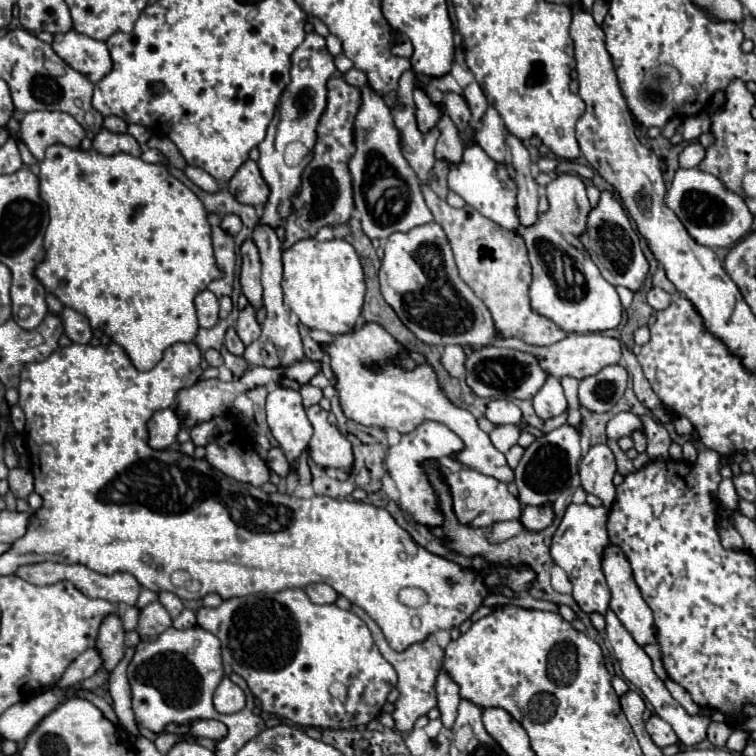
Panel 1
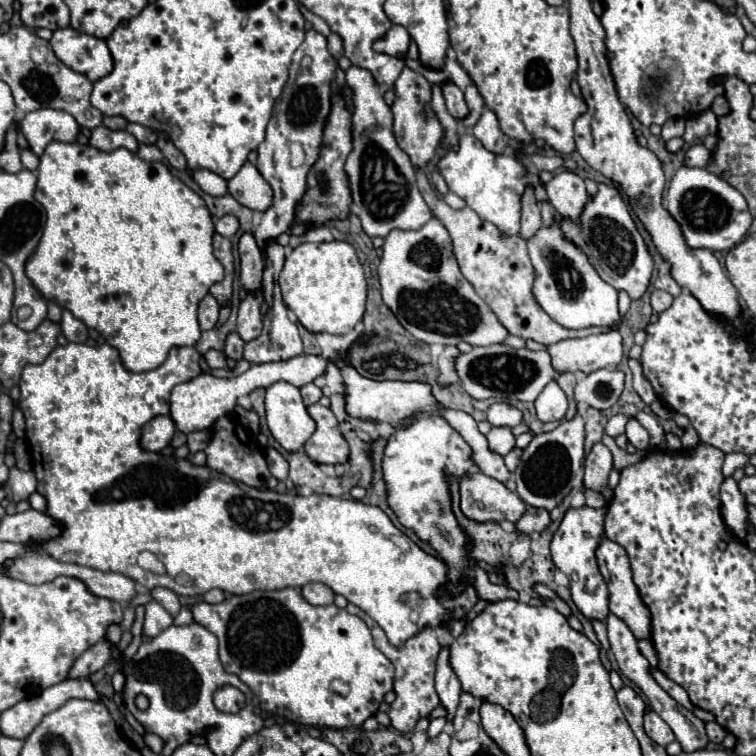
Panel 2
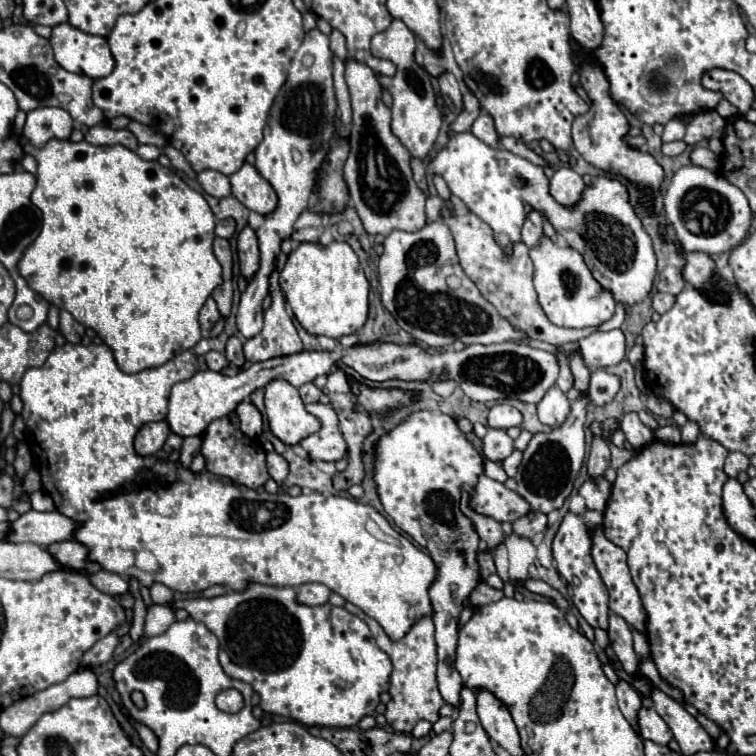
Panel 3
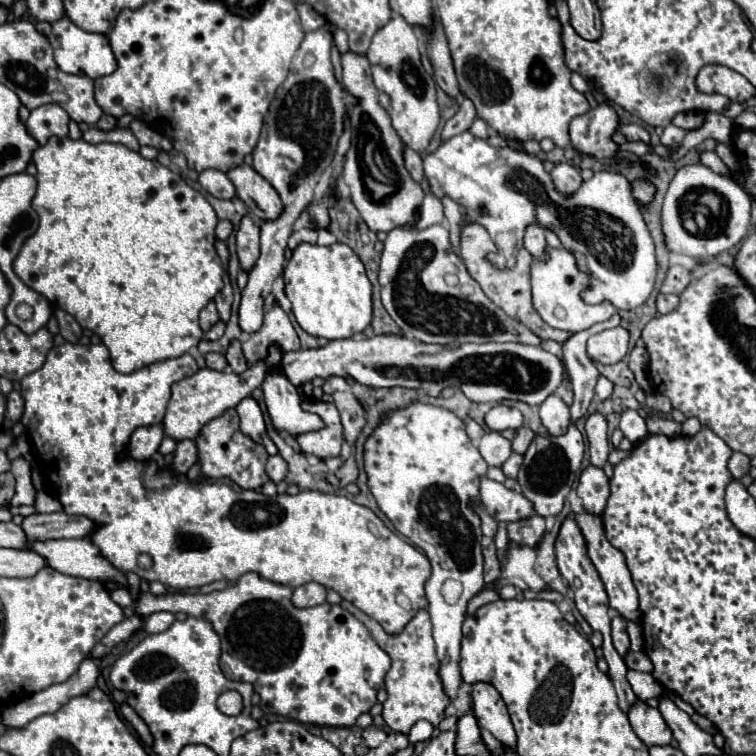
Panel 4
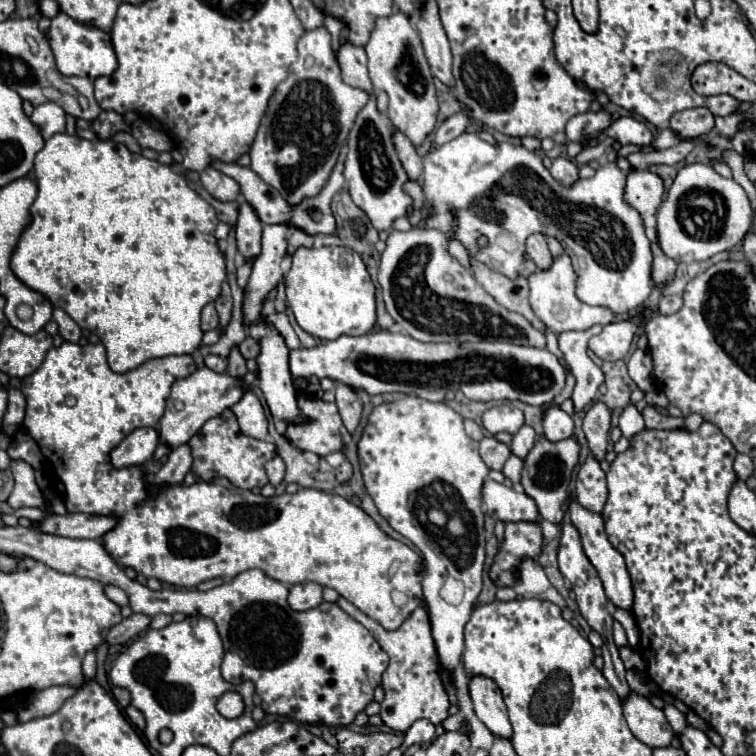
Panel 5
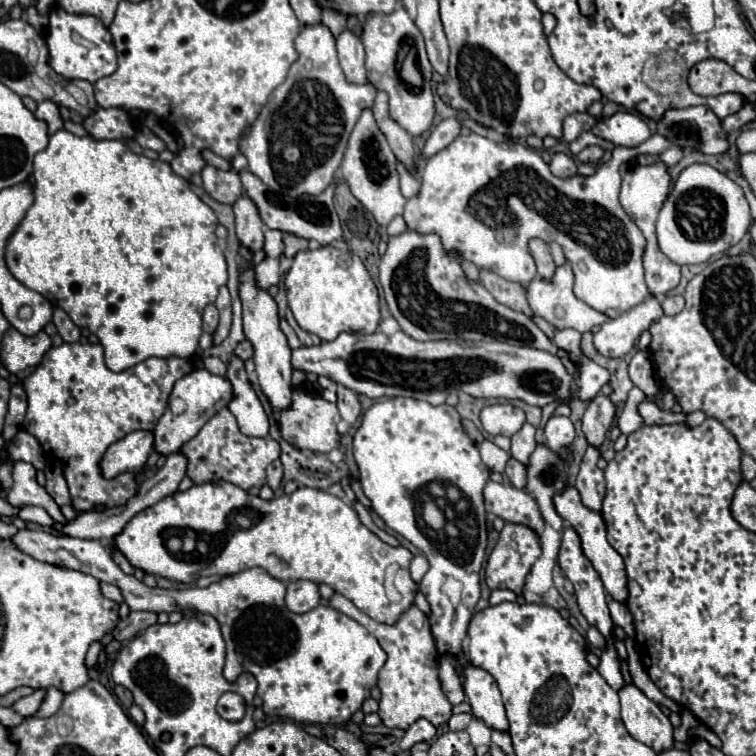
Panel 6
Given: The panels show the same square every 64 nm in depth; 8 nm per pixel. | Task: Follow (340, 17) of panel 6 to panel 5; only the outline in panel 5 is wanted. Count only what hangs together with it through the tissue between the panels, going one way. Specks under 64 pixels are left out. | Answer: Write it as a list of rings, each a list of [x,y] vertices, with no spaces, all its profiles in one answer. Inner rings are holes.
[[[326,16],[324,26],[326,26],[328,32],[332,34],[332,48],[334,48],[334,52],[336,52],[336,50],[340,48],[340,44],[338,44],[338,36],[340,36],[340,30],[344,28],[344,24],[342,24],[338,18],[334,18],[334,16]]]

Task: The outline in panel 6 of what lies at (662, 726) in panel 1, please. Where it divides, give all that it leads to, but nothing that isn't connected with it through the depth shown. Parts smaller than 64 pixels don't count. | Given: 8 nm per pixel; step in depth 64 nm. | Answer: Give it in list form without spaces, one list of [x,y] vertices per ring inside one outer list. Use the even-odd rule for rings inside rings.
[[[624,686],[620,692],[622,720],[632,738],[648,744],[652,750],[670,750],[674,744],[672,724],[668,716],[636,686]]]

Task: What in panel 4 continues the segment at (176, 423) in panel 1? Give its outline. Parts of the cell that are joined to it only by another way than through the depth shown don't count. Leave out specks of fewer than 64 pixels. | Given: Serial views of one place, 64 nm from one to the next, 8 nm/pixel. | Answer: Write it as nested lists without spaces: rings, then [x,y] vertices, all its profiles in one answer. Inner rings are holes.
[[[142,426],[132,434],[128,454],[134,460],[148,460],[152,454],[156,454],[162,438],[164,438],[162,426]]]

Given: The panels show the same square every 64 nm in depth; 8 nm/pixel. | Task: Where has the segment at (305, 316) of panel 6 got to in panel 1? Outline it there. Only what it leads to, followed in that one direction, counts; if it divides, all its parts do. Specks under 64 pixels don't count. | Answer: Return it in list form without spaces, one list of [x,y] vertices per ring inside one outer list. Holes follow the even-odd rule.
[[[304,238],[298,240],[292,248],[288,248],[282,254],[282,264],[284,264],[284,304],[300,318],[300,322],[306,328],[318,328],[326,330],[330,334],[346,334],[352,332],[364,304],[364,272],[360,258],[352,244],[346,240],[328,240],[328,242],[318,242],[316,238]]]

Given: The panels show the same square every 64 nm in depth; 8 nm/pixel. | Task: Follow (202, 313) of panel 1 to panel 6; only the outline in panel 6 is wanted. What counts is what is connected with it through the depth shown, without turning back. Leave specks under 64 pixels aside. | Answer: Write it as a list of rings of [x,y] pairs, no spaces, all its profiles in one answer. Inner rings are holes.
[[[208,304],[202,314],[202,330],[212,334],[216,330],[216,326],[218,326],[218,310],[214,304]]]

